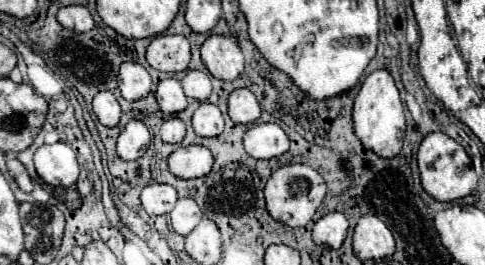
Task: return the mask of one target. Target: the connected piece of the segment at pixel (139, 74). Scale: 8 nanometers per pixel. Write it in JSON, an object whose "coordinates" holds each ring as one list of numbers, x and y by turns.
{"coordinates":[[125,62,117,74,121,96,129,102,145,98,151,92,151,76,139,62]]}

